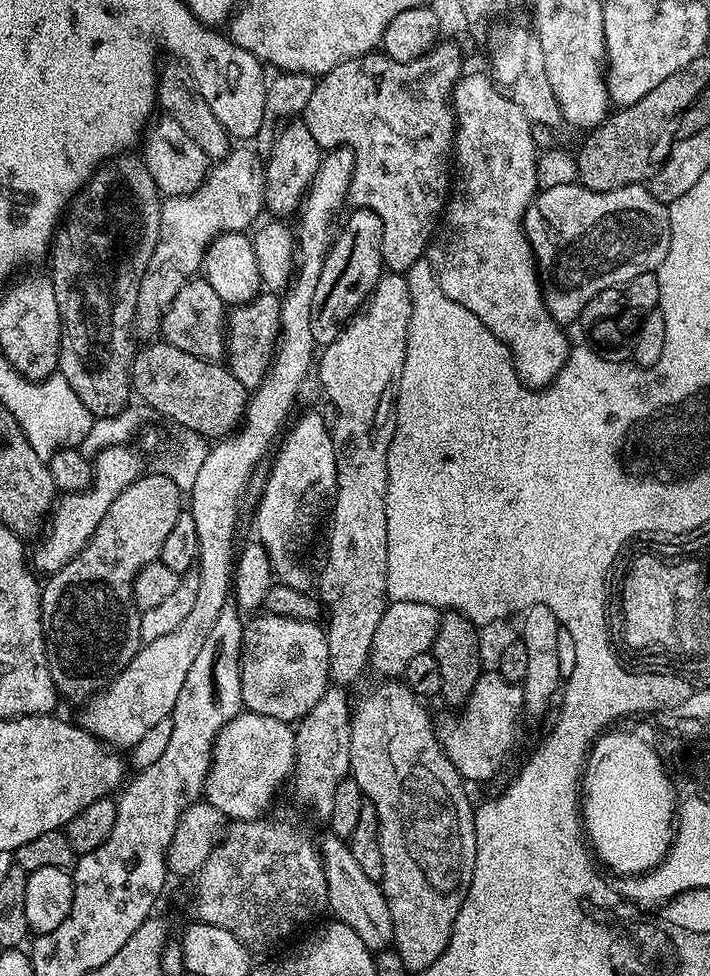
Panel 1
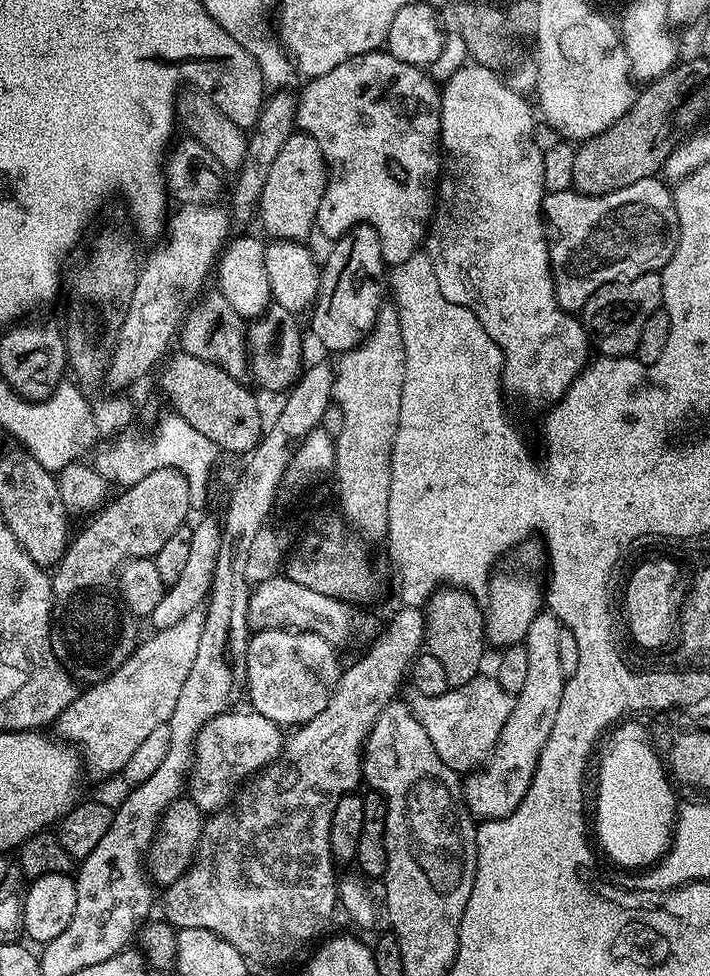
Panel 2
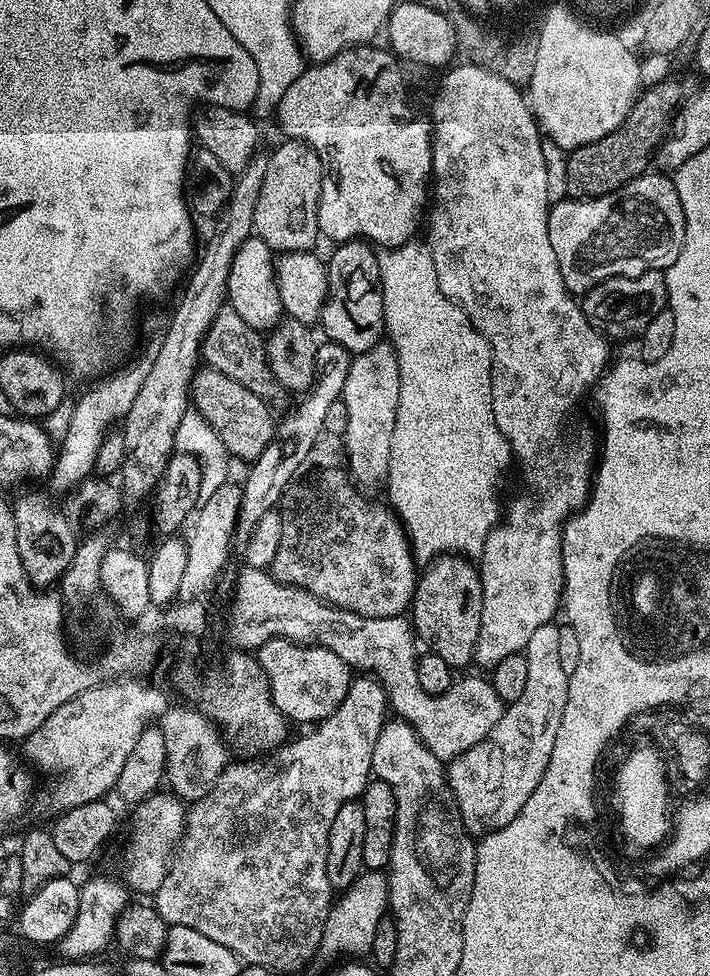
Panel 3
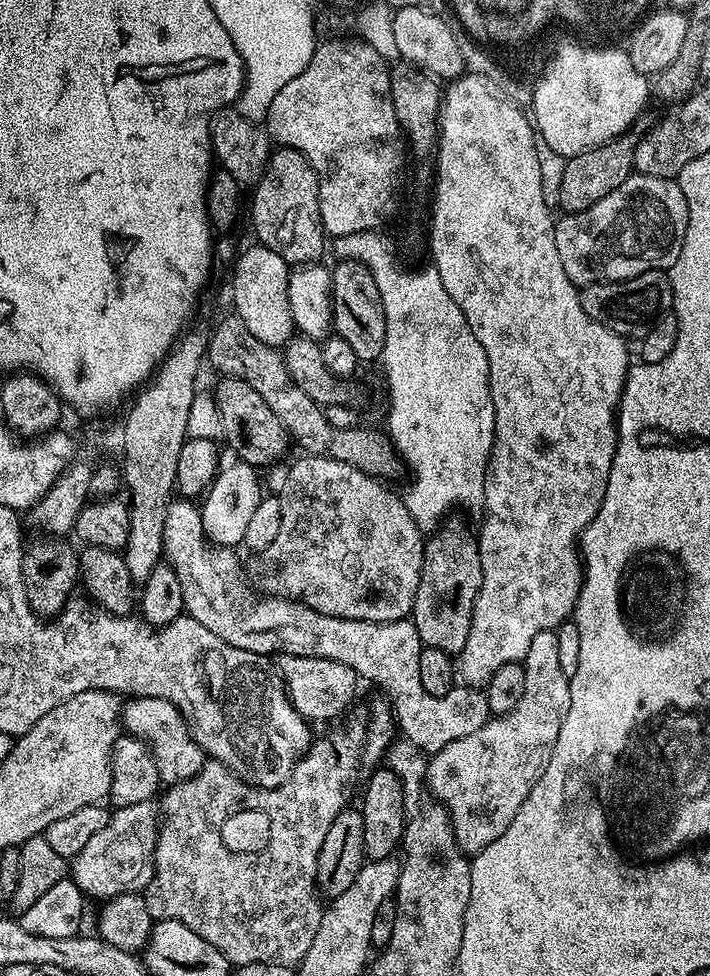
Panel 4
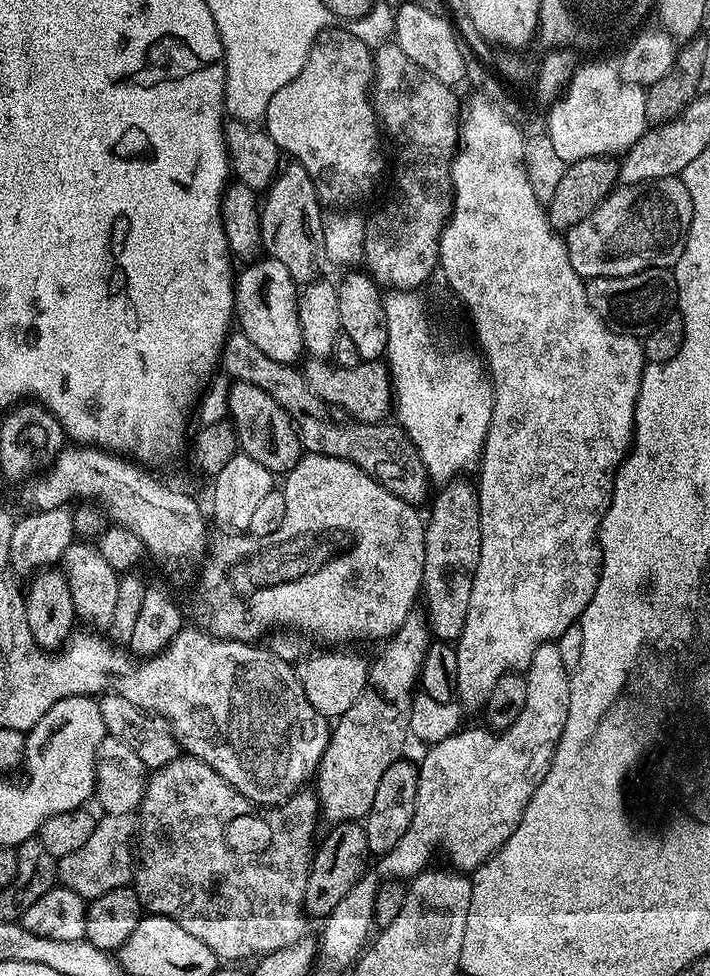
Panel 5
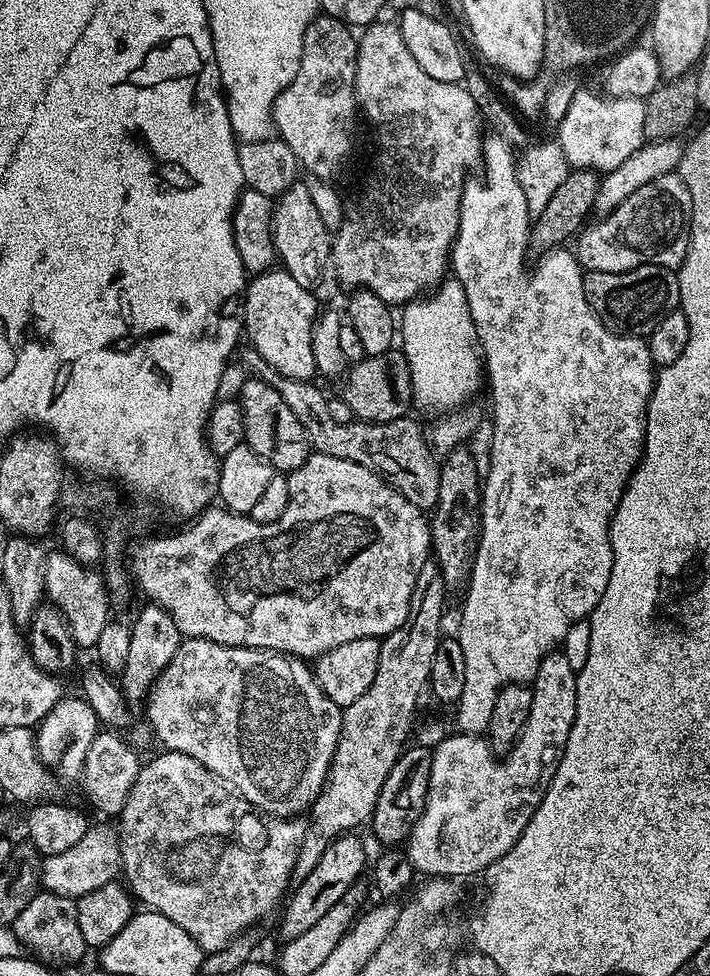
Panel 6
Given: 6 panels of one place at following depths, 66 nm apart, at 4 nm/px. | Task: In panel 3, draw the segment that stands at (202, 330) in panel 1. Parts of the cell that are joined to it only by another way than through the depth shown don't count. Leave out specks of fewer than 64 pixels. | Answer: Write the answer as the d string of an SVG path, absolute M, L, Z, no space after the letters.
M231 306L218 310L202 345L202 360L207 367L226 374L226 378L234 378L234 382L242 382L246 390L258 394L258 398L275 402L282 395L282 389L277 380L272 377L268 365L268 356L264 353L265 341L257 329L246 326L242 318Z

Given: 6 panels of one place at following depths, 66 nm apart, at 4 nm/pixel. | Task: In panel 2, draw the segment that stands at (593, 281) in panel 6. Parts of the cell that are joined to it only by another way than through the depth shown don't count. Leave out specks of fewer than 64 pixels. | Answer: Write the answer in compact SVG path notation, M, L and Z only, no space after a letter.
M647 272L632 280L613 280L596 287L594 294L584 303L582 323L584 331L594 341L596 348L608 358L628 358L635 353L638 346L638 334L650 314L661 311L662 278L660 272Z

